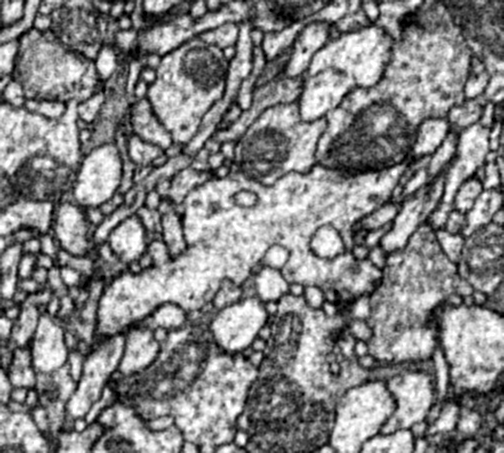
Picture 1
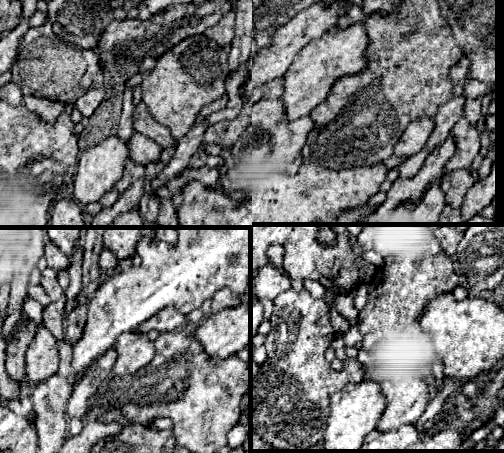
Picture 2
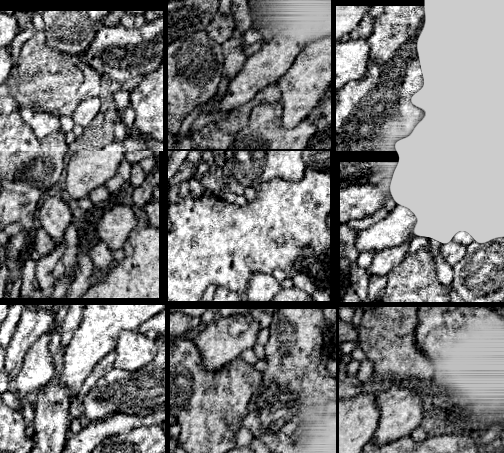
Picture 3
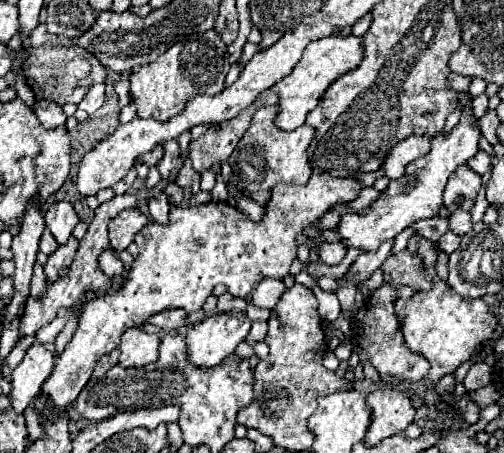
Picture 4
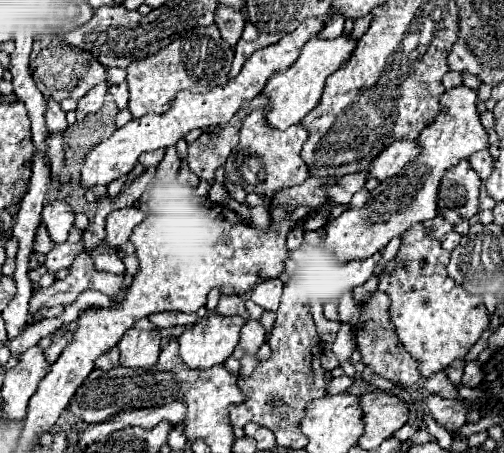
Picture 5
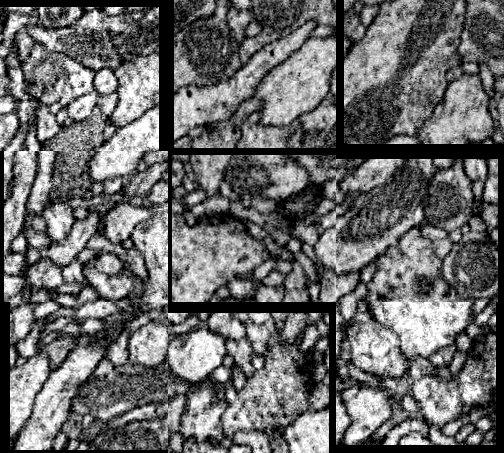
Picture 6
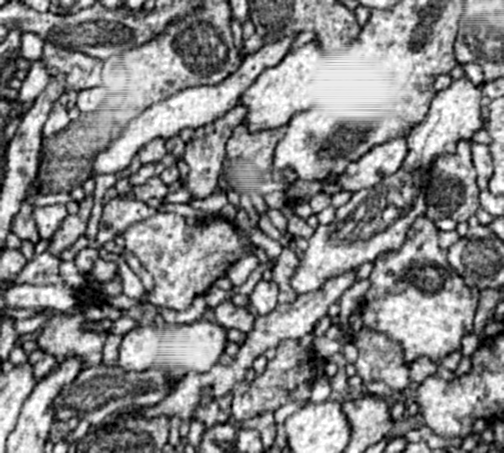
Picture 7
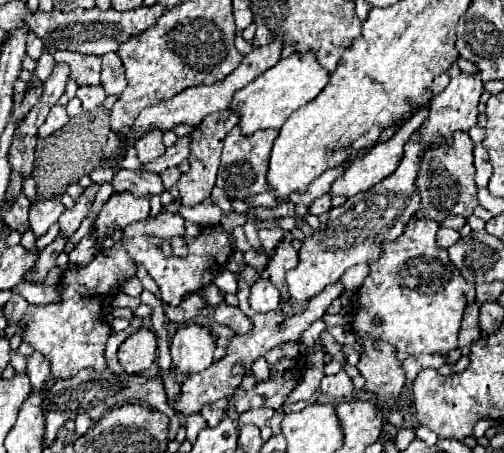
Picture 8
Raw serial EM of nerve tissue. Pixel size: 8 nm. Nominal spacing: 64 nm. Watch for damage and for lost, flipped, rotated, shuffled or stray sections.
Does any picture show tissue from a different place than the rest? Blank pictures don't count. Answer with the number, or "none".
none

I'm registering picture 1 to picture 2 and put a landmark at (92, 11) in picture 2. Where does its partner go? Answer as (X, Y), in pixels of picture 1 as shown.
(93, 13)

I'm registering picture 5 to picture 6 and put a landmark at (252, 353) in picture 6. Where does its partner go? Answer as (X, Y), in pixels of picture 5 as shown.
(260, 342)

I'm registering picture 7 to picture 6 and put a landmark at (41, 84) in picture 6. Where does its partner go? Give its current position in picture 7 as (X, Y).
(51, 77)

